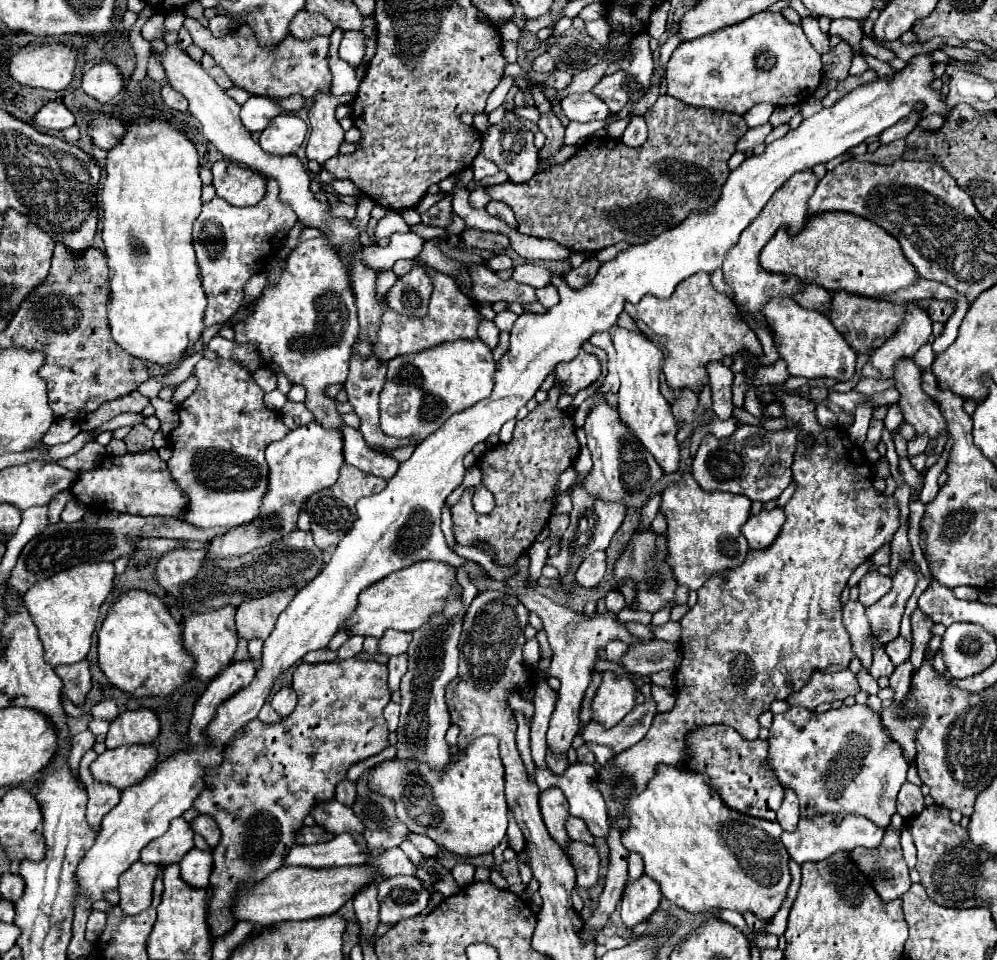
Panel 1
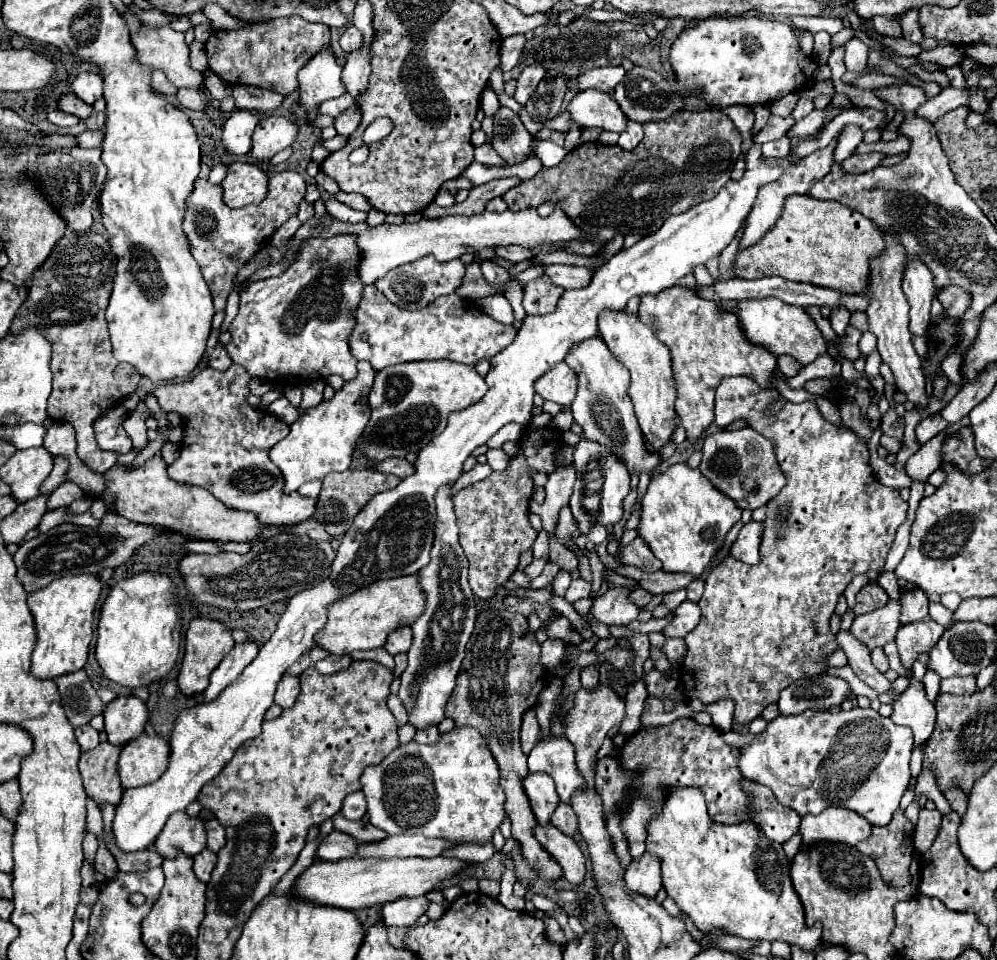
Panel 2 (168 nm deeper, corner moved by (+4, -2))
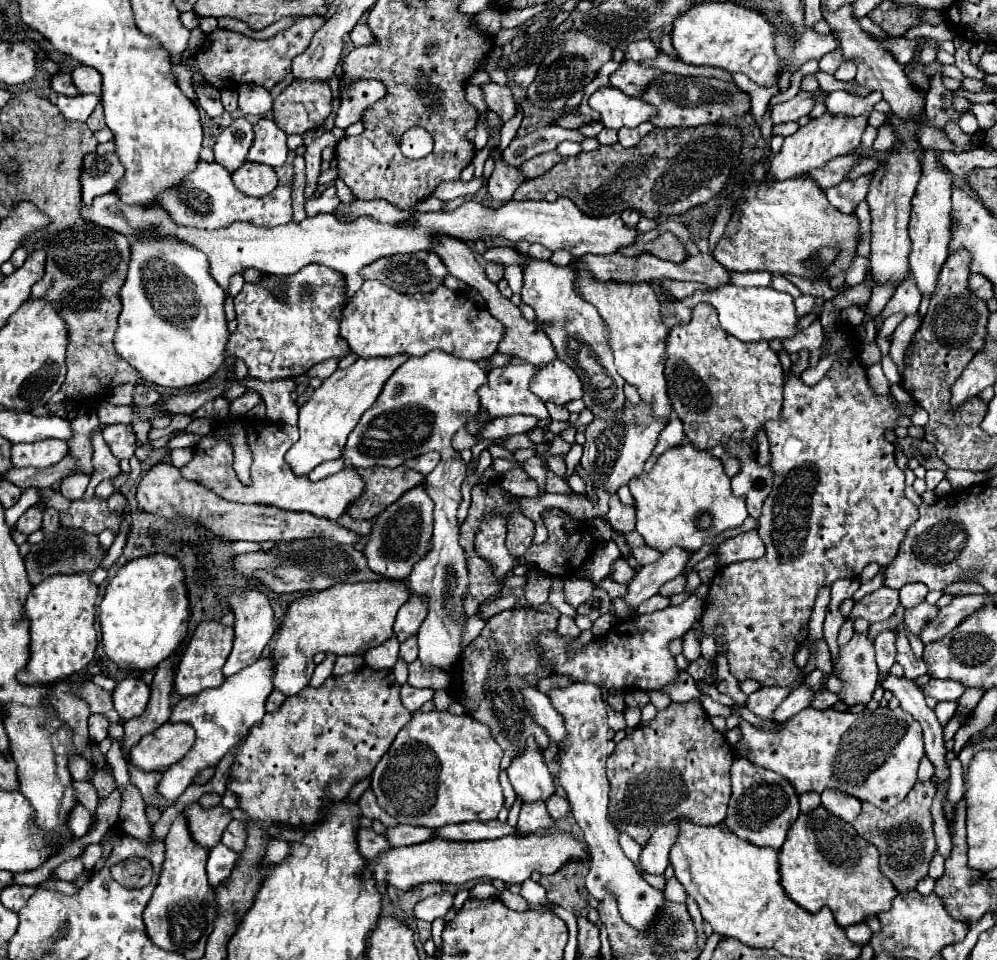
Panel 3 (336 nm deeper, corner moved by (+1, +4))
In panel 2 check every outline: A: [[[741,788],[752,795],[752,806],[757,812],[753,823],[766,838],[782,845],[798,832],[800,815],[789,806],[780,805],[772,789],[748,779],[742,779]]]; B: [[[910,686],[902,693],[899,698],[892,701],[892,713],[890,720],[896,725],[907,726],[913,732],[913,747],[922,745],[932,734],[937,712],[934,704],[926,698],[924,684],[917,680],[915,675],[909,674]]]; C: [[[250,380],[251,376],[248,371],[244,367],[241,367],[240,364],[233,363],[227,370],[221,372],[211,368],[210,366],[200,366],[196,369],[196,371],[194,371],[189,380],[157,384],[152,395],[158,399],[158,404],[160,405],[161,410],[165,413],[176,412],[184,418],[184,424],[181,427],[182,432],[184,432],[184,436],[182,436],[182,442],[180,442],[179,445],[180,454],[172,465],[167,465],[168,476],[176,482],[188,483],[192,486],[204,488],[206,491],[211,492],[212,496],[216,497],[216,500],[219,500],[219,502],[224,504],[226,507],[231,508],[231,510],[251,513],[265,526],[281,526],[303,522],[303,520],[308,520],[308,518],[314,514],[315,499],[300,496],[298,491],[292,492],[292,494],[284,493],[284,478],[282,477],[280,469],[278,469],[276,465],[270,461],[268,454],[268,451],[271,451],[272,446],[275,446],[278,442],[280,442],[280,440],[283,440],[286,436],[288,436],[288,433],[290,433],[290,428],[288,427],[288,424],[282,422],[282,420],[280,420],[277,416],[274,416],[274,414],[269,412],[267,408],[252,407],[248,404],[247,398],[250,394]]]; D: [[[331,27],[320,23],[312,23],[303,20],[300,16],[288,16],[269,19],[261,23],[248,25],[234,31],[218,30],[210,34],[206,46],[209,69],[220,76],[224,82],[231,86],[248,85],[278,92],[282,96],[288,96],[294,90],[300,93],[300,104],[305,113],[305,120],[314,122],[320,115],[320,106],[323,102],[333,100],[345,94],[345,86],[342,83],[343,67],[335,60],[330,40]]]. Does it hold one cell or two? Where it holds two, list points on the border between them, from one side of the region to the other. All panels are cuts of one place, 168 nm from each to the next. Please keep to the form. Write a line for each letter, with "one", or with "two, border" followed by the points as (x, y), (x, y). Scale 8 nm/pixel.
A: one
B: one
C: one
D: two, border (329, 46), (314, 55), (299, 70), (299, 89)

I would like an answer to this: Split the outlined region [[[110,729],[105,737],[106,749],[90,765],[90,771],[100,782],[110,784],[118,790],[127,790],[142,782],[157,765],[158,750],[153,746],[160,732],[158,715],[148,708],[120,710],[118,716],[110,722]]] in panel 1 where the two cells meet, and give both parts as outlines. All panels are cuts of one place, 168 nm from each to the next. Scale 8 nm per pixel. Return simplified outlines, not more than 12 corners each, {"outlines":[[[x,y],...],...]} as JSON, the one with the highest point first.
{"outlines":[[[141,707],[120,710],[106,749],[153,744],[158,715]],[[153,744],[100,754],[90,771],[123,791],[156,767]]]}

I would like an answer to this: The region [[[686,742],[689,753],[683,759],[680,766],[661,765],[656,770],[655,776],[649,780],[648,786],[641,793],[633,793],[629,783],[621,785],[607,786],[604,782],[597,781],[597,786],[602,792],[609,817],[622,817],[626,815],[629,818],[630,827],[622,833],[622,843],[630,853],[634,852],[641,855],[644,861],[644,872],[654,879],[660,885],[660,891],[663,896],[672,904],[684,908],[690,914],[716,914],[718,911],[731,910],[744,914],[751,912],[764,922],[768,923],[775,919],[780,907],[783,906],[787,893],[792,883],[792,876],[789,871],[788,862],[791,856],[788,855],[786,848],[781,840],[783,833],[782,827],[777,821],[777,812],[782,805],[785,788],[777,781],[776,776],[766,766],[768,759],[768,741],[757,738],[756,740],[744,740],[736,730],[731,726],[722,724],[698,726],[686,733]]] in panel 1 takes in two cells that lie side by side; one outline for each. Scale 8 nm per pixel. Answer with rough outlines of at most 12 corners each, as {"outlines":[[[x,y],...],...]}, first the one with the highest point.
{"outlines":[[[731,726],[689,730],[680,766],[724,805],[777,821],[785,788],[767,740]],[[659,766],[641,793],[597,781],[624,847],[690,914],[785,902],[778,821],[708,775]]]}

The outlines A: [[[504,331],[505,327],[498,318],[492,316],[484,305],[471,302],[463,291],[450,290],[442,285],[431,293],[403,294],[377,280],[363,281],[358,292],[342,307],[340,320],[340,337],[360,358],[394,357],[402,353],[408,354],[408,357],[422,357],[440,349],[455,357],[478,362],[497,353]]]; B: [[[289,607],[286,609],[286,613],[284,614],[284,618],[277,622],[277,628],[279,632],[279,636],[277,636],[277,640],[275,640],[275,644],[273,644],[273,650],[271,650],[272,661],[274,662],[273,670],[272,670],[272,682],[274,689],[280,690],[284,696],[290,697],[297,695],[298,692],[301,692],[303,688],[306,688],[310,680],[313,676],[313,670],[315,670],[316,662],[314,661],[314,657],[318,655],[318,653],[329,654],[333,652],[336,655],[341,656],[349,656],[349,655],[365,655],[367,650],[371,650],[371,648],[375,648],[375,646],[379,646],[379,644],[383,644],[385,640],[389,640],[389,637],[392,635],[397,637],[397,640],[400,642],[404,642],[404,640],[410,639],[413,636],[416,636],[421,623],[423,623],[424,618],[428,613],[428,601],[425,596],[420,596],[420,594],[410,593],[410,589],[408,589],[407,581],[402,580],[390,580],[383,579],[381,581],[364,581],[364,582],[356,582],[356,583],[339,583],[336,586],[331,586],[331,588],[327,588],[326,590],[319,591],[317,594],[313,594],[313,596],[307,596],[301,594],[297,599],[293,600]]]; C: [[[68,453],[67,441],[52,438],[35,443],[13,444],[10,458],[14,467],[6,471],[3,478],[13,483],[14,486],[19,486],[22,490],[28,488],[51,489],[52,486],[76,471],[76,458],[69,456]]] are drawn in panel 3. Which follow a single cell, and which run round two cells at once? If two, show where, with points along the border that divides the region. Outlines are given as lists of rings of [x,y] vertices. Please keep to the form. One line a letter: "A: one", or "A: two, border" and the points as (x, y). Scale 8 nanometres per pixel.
A: one
B: two, border (410, 593), (396, 611), (392, 627), (394, 634)
C: two, border (67, 456), (62, 457), (46, 468), (35, 468), (31, 465), (13, 467)

